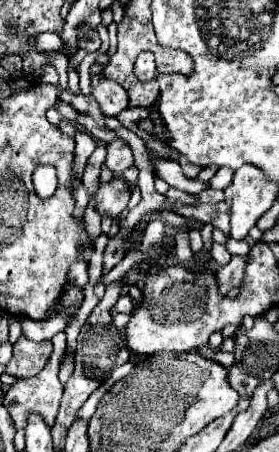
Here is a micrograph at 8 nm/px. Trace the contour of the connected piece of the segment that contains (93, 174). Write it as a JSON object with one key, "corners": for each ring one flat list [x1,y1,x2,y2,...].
{"corners":[[107,145,97,146,95,151,89,157,84,169,82,184,90,197,99,187,99,177,101,166,104,163,107,155]]}

